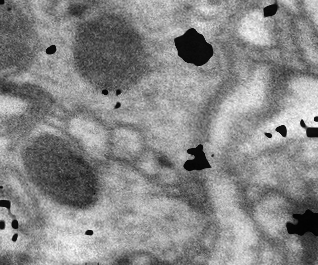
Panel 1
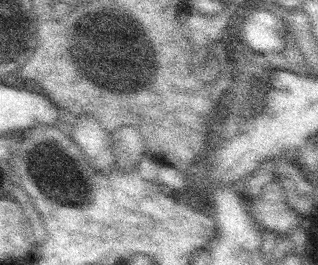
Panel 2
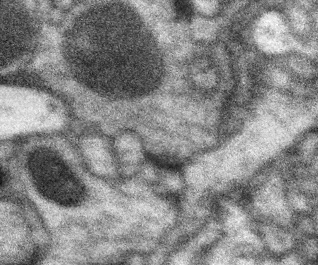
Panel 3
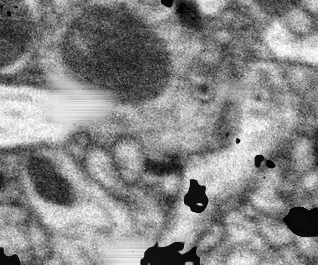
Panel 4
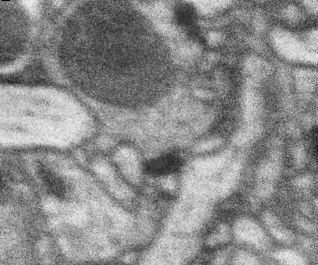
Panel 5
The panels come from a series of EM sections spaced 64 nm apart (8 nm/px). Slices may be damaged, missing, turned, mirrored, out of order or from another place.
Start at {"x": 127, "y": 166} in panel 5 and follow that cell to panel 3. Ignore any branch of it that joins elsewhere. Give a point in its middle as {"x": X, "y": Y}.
{"x": 130, "y": 152}

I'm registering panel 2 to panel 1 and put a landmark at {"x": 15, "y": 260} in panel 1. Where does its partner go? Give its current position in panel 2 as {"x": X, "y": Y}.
{"x": 16, "y": 259}

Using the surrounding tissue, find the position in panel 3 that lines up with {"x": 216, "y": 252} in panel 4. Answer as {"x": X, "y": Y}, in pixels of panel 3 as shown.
{"x": 221, "y": 249}

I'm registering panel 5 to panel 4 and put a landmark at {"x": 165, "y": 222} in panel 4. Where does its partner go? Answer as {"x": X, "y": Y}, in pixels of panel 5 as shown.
{"x": 167, "y": 217}

